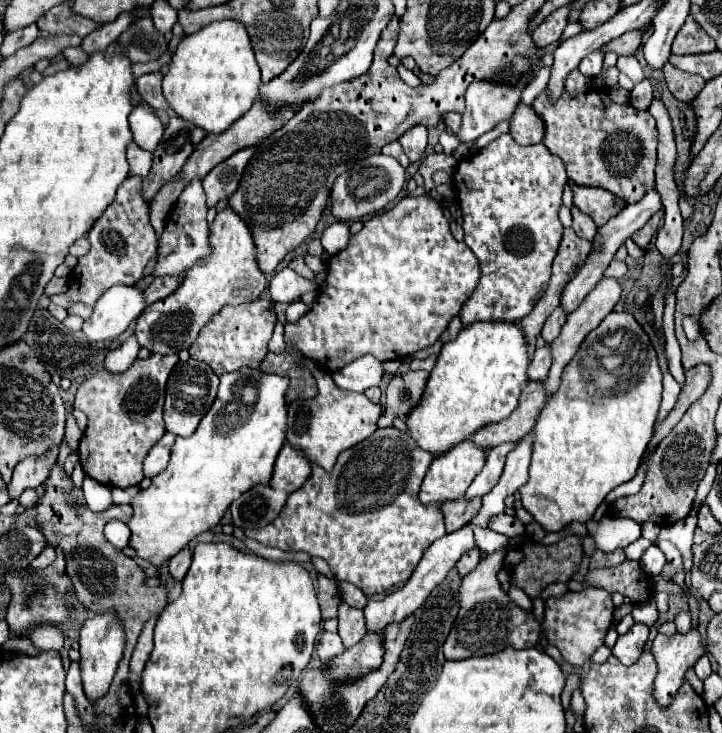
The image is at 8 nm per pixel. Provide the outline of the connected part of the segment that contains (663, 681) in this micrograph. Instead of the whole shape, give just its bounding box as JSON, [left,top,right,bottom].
[652,627,706,707]

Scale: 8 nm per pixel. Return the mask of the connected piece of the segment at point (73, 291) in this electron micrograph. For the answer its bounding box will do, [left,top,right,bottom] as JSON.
[50,177,156,307]

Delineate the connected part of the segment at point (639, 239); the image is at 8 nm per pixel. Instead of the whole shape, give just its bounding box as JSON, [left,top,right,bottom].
[632,211,664,247]

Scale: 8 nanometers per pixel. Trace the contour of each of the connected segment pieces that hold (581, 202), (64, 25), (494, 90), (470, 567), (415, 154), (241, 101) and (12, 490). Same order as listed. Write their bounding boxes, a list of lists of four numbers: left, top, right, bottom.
[[572,185,620,227],[36,3,98,37],[456,75,532,143],[456,549,480,577],[398,125,428,161],[162,19,260,133],[8,445,60,499]]

